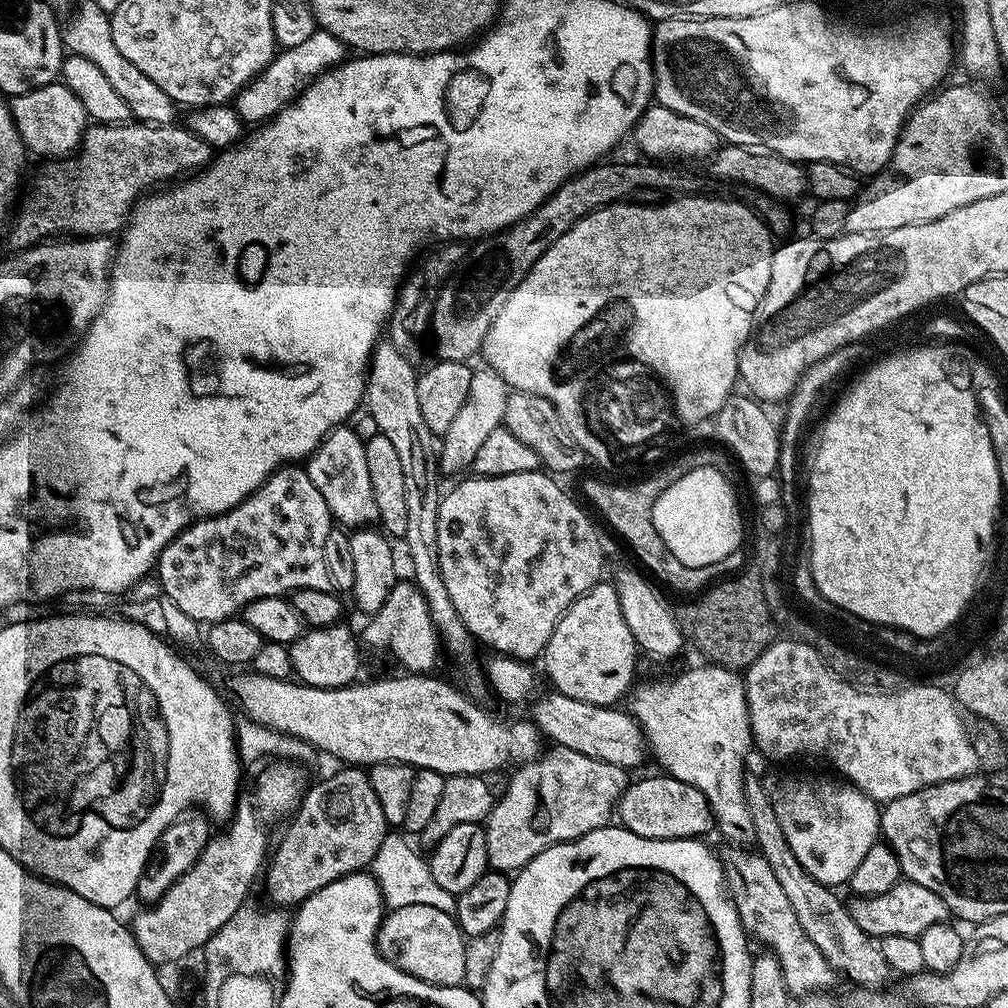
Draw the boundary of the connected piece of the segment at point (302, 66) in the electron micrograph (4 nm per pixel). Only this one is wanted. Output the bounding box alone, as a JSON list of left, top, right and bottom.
[234,30,346,125]

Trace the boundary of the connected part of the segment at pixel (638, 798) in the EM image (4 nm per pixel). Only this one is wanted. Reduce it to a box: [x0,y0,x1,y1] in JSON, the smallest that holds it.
[614,774,714,840]

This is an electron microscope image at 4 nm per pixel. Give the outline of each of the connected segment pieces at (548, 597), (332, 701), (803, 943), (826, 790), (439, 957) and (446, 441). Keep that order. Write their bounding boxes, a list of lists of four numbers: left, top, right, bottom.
[[438,471,604,661],[232,670,542,776],[722,846,834,998],[784,780,881,886],[376,903,466,988],[438,366,509,472]]

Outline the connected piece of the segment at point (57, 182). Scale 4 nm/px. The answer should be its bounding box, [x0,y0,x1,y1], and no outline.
[8,123,214,250]

